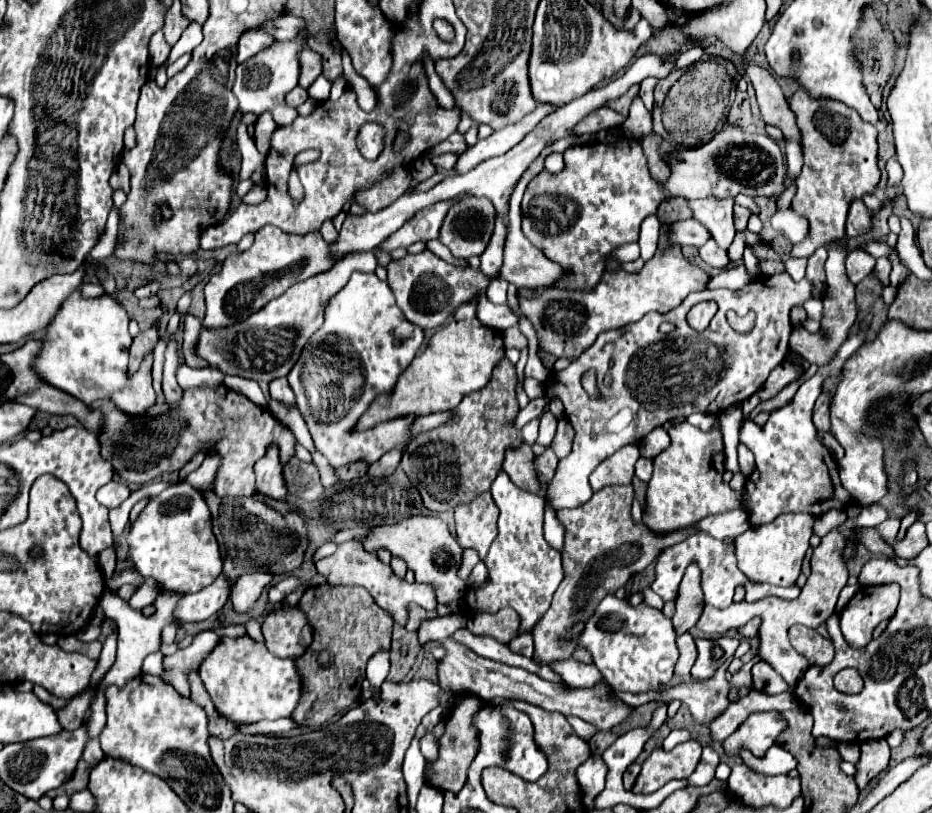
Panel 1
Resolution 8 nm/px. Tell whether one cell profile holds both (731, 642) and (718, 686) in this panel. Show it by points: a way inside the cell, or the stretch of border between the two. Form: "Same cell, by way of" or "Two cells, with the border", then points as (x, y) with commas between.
Two cells, with the border (691, 679), (710, 679), (721, 668), (721, 665), (723, 665), (725, 661), (729, 659), (729, 657), (733, 656)

